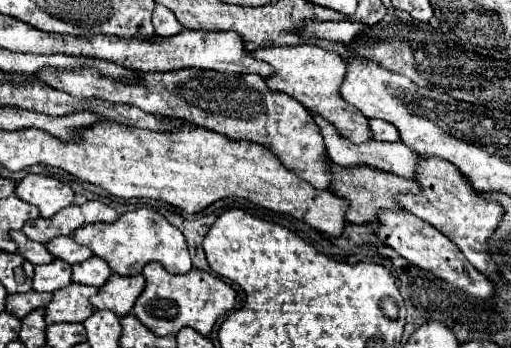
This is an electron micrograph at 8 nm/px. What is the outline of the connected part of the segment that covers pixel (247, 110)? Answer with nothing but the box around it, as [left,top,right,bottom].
[33,68,333,190]

